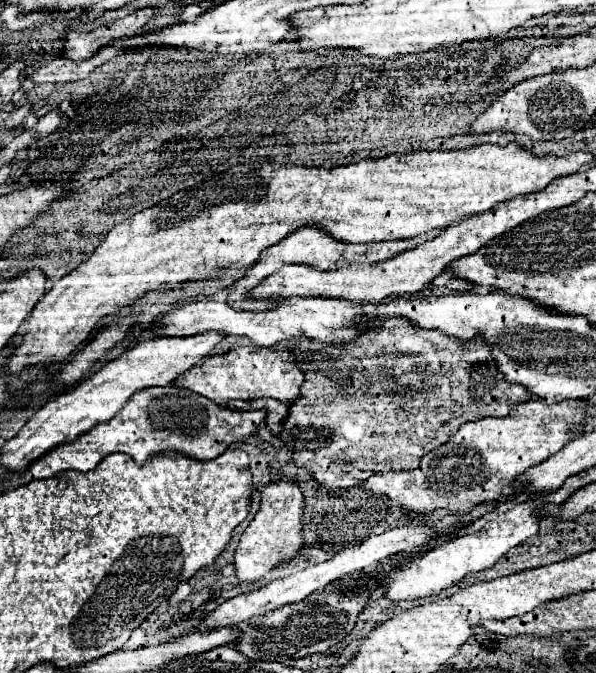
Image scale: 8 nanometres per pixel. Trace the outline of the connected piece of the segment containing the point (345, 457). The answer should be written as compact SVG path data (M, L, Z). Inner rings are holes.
M404 319L378 321L366 337L348 345L322 345L308 339L294 339L296 365L304 371L306 381L302 397L292 403L280 439L290 459L312 473L326 487L356 487L360 481L386 471L410 471L420 465L424 453L446 443L460 425L484 417L504 417L518 403L530 401L526 387L504 381L494 363L488 363L490 349L482 339L462 343L436 329L418 329Z

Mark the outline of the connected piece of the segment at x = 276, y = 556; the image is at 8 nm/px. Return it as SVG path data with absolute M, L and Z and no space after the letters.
M286 477L280 481L268 483L262 489L260 509L256 517L250 521L250 525L246 527L246 531L242 533L234 553L234 573L240 583L258 581L272 569L282 567L300 551L300 547L304 545L302 511L304 511L304 495L298 487L296 477Z

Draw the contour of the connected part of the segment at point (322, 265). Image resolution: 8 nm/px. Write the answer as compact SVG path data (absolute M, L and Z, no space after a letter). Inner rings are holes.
M298 229L296 233L292 233L290 237L286 237L284 241L268 247L262 257L258 259L258 263L254 263L252 267L244 269L244 275L240 279L236 279L234 283L228 285L228 299L226 303L232 305L232 309L244 309L244 311L268 311L268 309L276 309L282 301L280 299L274 299L274 297L268 297L268 299L256 299L256 297L250 297L250 291L260 285L260 281L264 281L264 277L272 275L274 271L278 271L282 265L288 265L288 263L300 263L300 265L310 265L310 267L318 267L322 271L328 271L328 269L334 269L336 267L336 261L342 257L344 253L344 247L346 243L340 243L332 237L328 237L326 231L322 229Z

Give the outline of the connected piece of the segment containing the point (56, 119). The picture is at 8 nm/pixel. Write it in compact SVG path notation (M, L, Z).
M50 111L50 113L46 113L46 115L40 119L36 131L38 131L42 137L46 137L46 135L54 133L54 131L58 129L58 125L60 125L60 111Z

